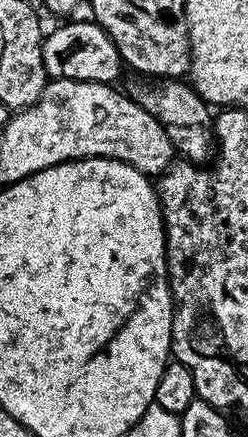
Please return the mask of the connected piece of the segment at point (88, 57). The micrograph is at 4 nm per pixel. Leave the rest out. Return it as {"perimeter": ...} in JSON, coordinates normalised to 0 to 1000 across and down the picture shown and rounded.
{"perimeter":[[[351,46],[254,55],[177,80],[177,146],[206,183],[339,183],[448,192],[476,178],[480,156],[488,158],[480,108],[452,96],[444,78],[403,55]]]}

